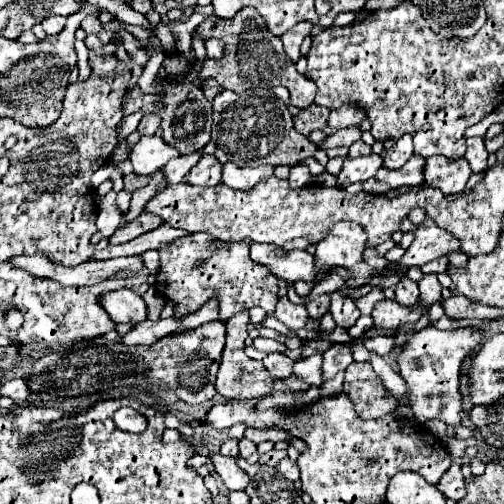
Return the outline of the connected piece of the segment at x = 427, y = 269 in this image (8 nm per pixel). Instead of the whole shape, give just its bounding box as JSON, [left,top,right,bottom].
[421,255,448,274]

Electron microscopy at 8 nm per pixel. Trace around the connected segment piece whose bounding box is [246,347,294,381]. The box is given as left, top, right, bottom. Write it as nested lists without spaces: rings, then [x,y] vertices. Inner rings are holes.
[[[248,347],[246,349],[246,355],[252,357],[252,359],[258,359],[274,379],[288,379],[292,375],[292,367],[294,367],[294,361],[282,353],[262,353],[254,347]]]

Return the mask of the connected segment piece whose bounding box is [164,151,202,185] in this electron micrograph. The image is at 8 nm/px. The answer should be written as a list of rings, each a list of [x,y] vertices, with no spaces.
[[[192,151],[192,153],[188,153],[188,155],[180,155],[180,157],[172,159],[172,161],[168,161],[168,163],[164,165],[164,173],[166,173],[166,177],[168,177],[168,183],[170,183],[170,185],[172,185],[172,183],[180,183],[182,177],[198,163],[200,157],[202,157],[202,151]]]

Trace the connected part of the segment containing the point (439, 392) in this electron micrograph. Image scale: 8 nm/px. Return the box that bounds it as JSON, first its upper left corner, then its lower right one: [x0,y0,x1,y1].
[398,325,486,427]

